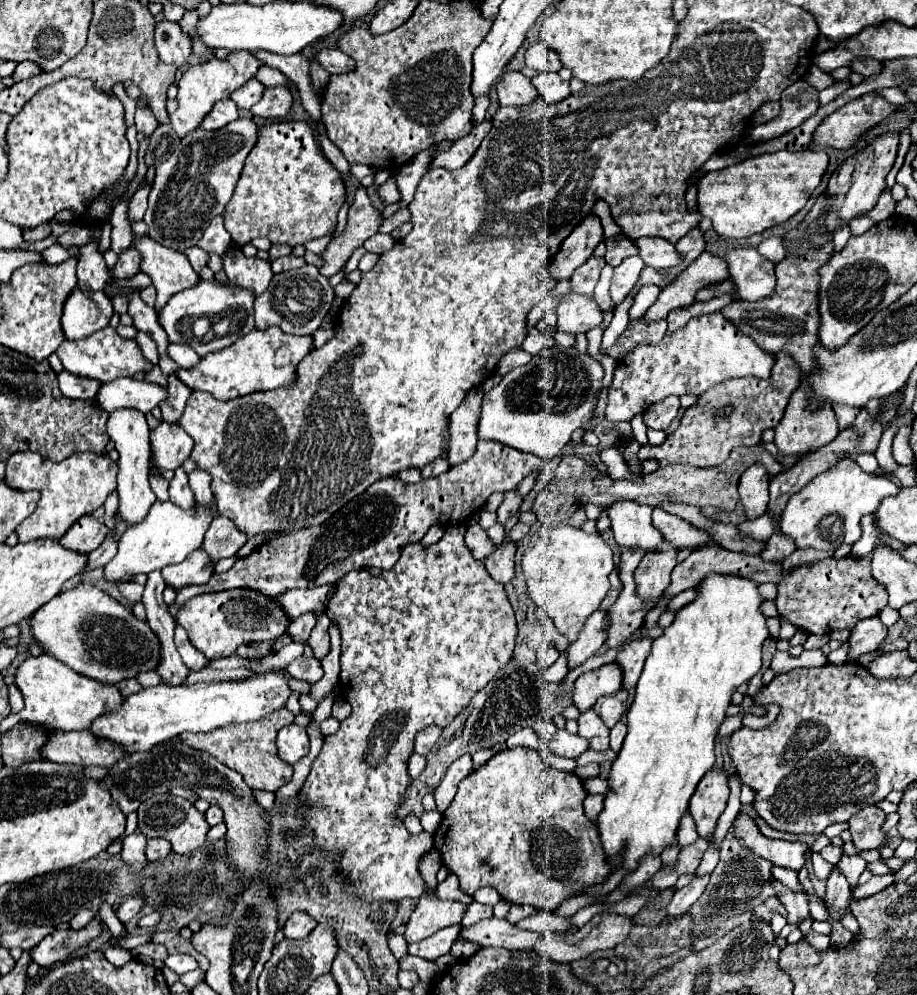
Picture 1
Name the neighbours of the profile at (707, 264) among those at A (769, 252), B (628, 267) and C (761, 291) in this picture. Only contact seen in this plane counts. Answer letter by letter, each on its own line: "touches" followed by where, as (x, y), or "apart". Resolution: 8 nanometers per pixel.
A: apart
B: apart
C: touches (723, 256)

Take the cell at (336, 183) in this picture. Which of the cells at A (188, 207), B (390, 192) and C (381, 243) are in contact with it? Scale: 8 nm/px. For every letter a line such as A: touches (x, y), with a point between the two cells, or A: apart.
A: touches (241, 171)
B: apart
C: apart

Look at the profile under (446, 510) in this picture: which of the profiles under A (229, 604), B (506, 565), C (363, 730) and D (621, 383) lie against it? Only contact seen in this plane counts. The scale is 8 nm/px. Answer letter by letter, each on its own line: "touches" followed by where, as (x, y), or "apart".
A: touches (224, 590)
B: apart
C: touches (400, 554)
D: apart

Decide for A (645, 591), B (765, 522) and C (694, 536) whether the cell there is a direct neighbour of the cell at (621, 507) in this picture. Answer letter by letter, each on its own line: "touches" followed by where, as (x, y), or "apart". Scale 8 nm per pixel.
A: touches (656, 550)
B: apart
C: touches (657, 526)

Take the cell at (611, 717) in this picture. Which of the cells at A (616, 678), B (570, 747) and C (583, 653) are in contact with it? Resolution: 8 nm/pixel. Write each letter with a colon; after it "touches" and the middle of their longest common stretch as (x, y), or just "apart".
A: touches (604, 696)
B: apart
C: apart

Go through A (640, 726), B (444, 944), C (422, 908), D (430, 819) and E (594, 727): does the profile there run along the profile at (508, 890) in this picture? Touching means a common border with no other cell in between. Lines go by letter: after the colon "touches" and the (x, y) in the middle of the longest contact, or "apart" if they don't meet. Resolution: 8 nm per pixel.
A: touches (600, 842)
B: apart
C: touches (439, 854)
D: touches (439, 824)
E: apart

